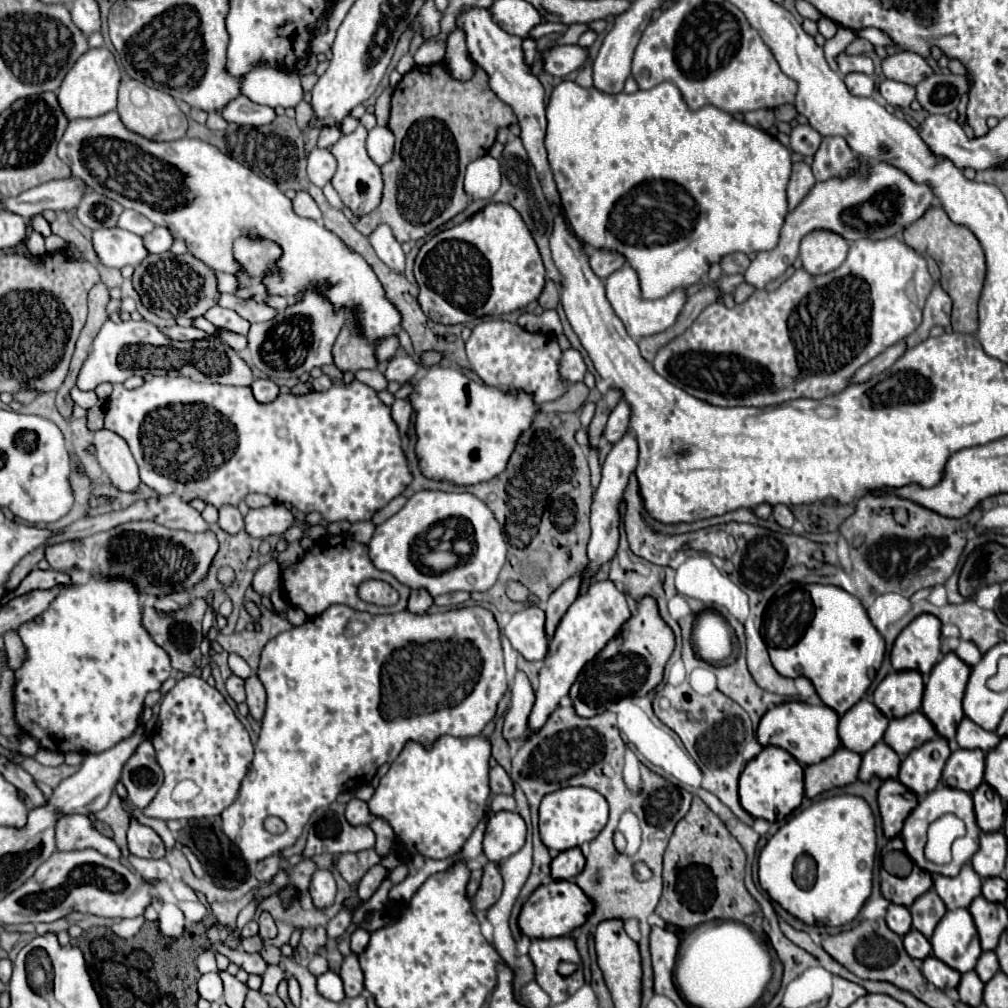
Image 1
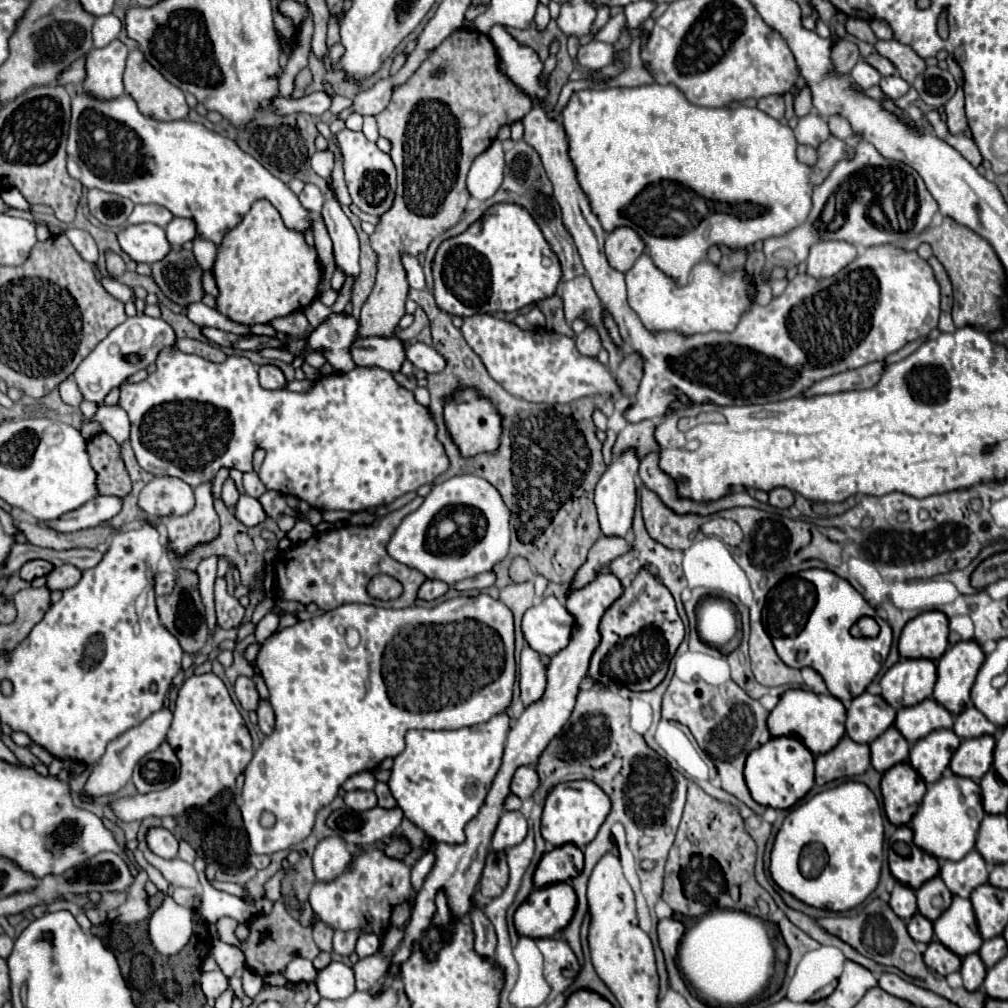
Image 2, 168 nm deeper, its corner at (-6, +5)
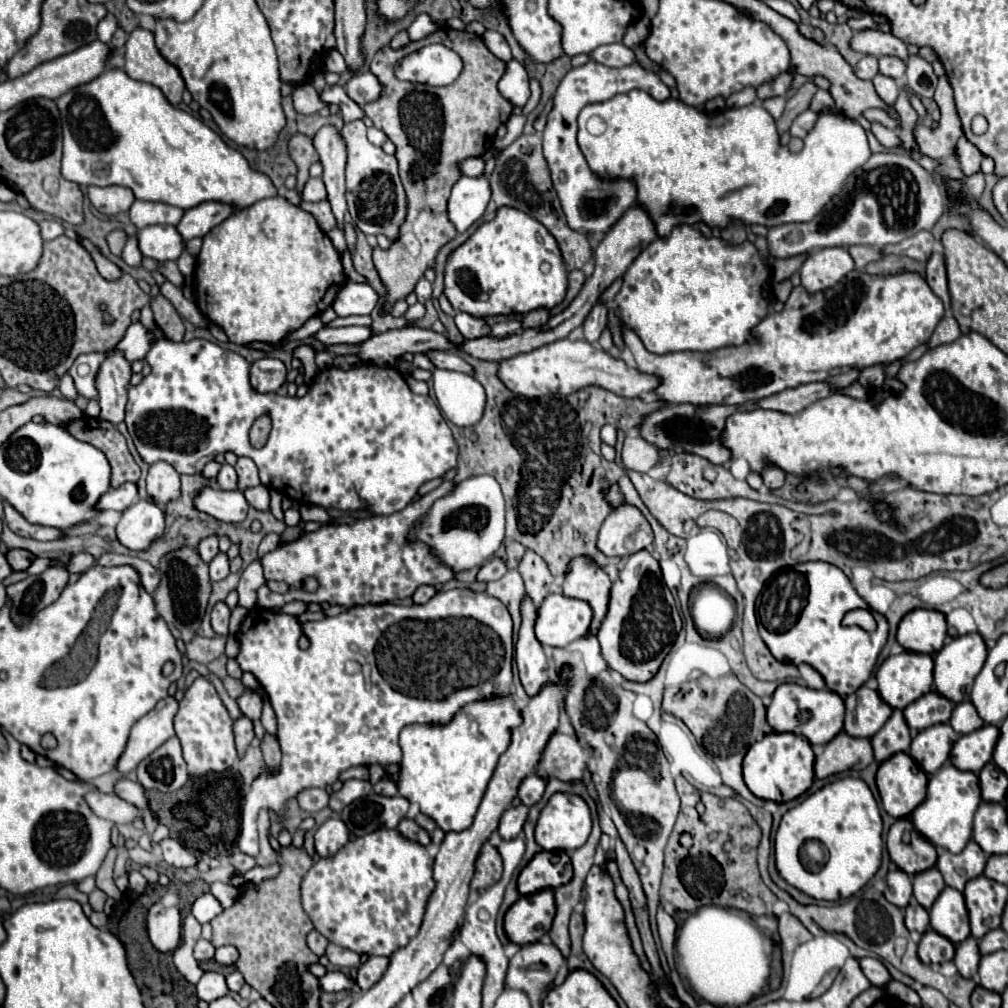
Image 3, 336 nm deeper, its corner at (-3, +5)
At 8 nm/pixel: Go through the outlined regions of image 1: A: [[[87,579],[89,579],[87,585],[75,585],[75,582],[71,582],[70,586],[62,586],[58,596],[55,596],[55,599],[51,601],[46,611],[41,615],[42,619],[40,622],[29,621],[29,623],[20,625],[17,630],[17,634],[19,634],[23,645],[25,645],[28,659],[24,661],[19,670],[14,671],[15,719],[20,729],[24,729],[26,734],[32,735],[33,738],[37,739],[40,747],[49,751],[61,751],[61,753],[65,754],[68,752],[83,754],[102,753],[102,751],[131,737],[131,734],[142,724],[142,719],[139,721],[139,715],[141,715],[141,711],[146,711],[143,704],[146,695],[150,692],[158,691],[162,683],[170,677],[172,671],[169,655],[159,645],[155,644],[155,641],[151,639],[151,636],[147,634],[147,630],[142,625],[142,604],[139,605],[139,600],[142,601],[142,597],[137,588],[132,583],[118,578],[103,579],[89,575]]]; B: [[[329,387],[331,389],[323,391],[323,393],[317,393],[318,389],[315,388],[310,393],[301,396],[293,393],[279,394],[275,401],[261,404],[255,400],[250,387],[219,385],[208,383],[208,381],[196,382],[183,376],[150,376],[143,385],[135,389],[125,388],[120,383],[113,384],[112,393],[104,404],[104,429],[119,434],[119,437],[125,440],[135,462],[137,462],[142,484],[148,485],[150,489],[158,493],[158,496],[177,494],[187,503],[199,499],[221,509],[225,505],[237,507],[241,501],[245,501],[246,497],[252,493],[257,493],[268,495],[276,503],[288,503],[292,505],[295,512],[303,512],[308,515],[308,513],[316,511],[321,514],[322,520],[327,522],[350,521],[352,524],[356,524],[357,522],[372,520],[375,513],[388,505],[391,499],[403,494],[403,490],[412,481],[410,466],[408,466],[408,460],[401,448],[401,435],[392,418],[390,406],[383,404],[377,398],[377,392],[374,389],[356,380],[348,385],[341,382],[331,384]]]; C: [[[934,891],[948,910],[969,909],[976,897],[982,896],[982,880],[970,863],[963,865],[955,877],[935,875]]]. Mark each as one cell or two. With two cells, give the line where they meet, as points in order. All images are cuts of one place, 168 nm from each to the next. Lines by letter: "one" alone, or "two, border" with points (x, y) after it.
A: one
B: one
C: one

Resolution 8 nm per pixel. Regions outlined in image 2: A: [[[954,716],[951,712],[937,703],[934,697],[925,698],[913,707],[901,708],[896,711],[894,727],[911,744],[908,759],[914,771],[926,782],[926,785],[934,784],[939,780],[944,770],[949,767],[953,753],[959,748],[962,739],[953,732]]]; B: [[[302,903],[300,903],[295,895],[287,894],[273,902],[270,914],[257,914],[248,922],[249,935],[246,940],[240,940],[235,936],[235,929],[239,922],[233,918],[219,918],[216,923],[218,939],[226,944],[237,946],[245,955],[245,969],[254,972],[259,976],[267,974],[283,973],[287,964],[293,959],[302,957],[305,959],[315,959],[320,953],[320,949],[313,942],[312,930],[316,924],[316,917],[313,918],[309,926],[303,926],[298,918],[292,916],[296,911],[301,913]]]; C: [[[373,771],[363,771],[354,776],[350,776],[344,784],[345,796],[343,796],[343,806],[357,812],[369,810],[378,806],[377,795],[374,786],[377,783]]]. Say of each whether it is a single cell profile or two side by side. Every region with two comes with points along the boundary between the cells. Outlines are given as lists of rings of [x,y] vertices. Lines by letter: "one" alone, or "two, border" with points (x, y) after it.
A: two, border (951, 729), (940, 728), (930, 731), (911, 744)
B: one
C: two, border (346, 791), (351, 789), (373, 791)

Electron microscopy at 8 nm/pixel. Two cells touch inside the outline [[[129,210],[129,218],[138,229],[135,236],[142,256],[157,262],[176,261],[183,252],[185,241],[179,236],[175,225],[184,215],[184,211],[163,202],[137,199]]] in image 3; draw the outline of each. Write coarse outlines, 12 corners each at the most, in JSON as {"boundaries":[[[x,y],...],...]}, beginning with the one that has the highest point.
{"boundaries":[[[137,199],[129,218],[138,230],[175,226],[184,215],[177,206]],[[172,225],[135,234],[142,256],[177,260],[185,241]]]}

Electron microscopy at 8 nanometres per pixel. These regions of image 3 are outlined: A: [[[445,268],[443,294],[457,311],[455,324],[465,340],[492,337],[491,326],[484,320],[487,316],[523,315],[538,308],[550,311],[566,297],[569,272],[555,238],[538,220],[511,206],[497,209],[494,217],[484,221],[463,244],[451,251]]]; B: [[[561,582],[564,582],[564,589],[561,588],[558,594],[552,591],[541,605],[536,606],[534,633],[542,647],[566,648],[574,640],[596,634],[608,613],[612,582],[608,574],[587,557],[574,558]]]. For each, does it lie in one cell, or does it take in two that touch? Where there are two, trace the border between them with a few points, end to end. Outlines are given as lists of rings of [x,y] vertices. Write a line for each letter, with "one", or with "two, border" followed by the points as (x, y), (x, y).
A: two, border (457, 311), (463, 311), (476, 317), (484, 318)
B: two, border (561, 591), (570, 598), (582, 599), (589, 606), (592, 615), (588, 629), (589, 633)

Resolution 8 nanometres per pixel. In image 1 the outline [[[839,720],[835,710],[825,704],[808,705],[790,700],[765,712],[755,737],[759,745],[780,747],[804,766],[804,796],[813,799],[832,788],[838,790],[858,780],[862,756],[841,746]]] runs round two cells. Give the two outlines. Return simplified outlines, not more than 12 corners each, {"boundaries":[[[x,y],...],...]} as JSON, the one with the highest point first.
{"boundaries":[[[790,700],[766,711],[759,745],[802,766],[841,746],[840,716],[825,704]],[[839,746],[804,766],[804,796],[851,785],[862,756]]]}

